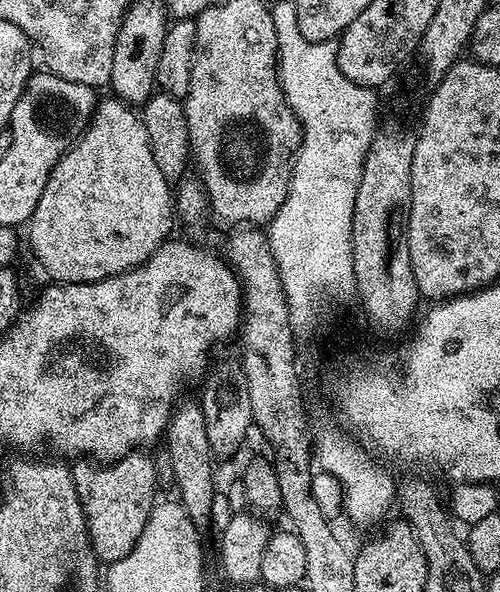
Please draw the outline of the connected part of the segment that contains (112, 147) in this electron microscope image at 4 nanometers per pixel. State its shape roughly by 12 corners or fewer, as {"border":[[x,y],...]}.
{"border":[[101,99],[26,225],[49,281],[129,272],[174,188],[133,105]]}

